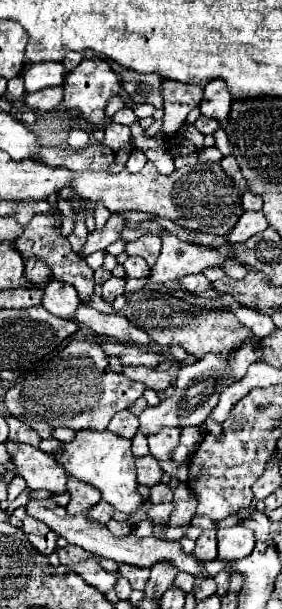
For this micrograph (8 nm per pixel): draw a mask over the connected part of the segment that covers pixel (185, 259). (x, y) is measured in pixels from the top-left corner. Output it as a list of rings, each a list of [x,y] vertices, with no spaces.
[[[163,234],[161,240],[163,248],[155,266],[151,268],[151,276],[145,280],[127,278],[125,292],[137,292],[141,286],[149,282],[165,284],[187,274],[203,272],[207,266],[221,266],[225,262],[225,256],[221,256],[217,250],[183,242],[173,234]]]

